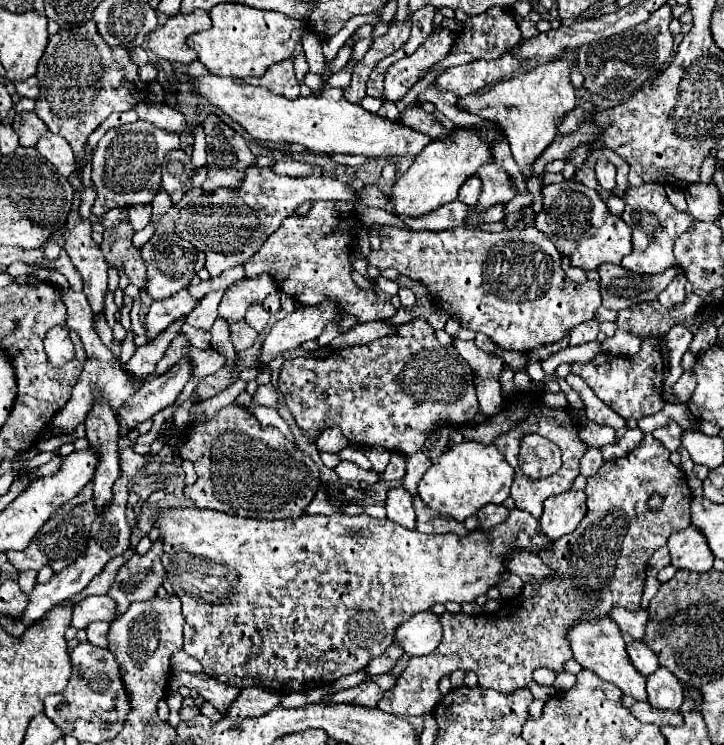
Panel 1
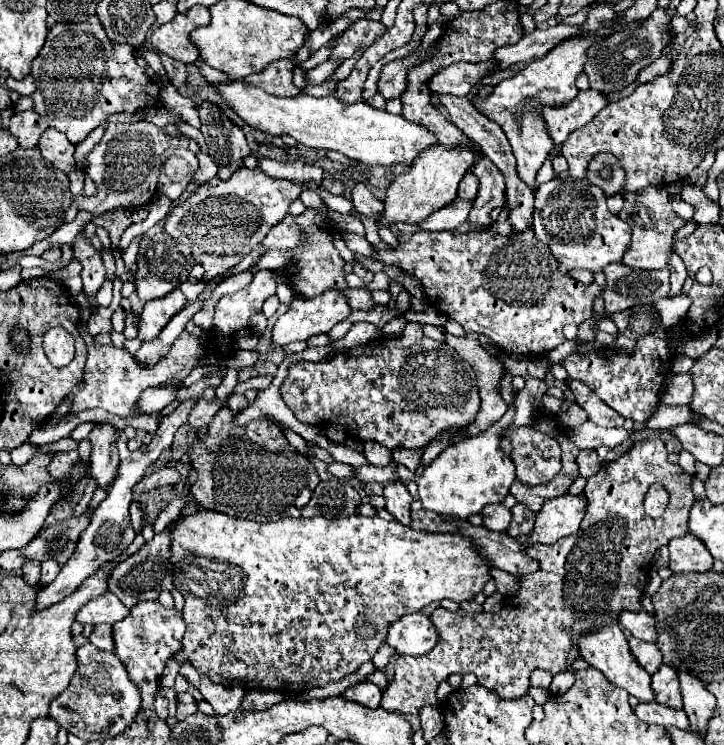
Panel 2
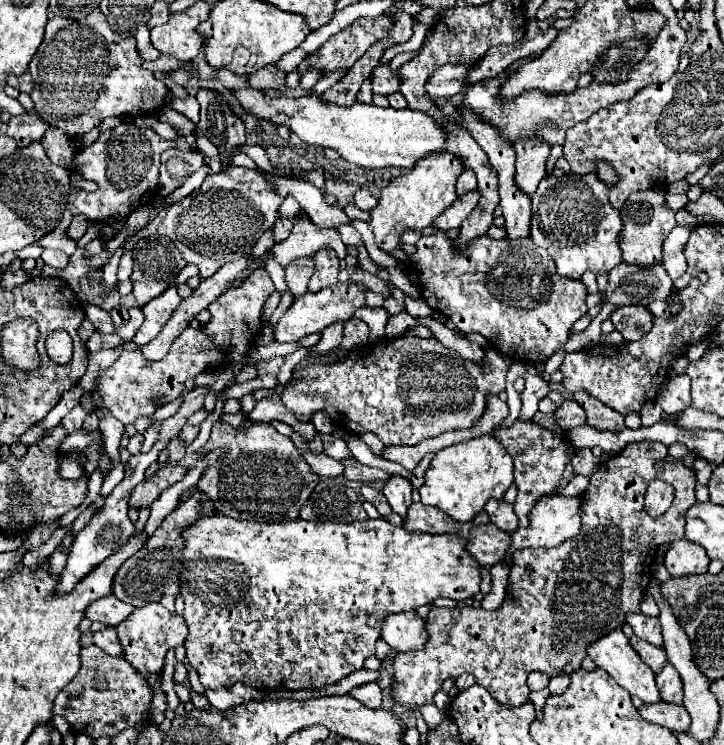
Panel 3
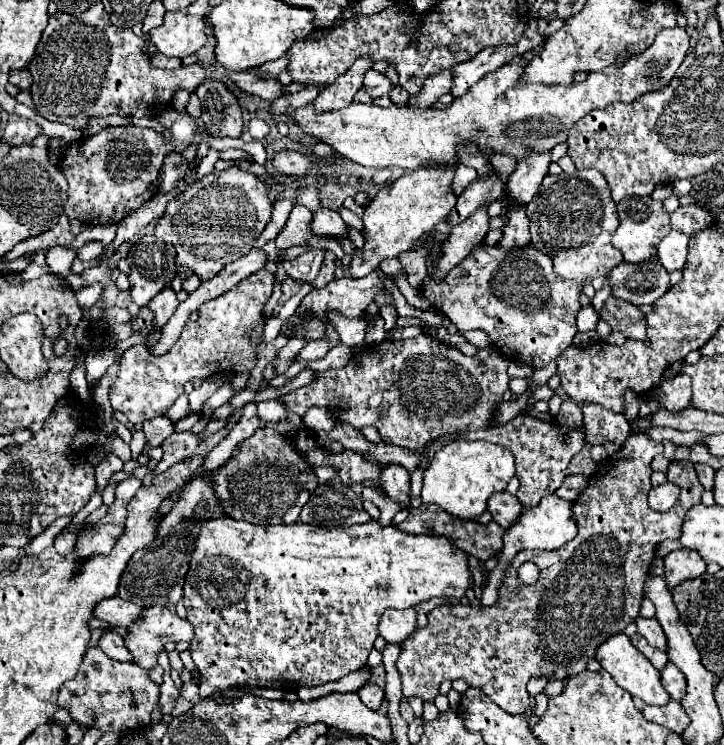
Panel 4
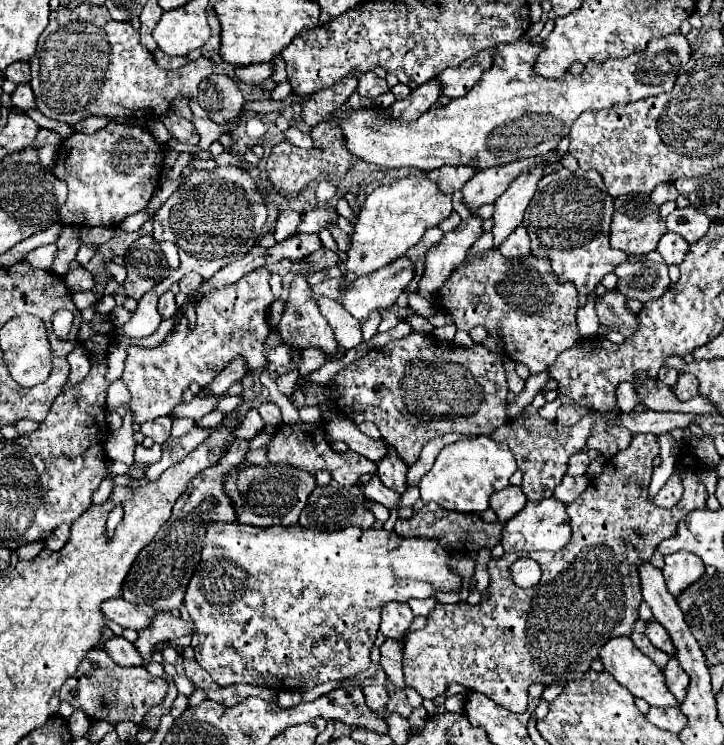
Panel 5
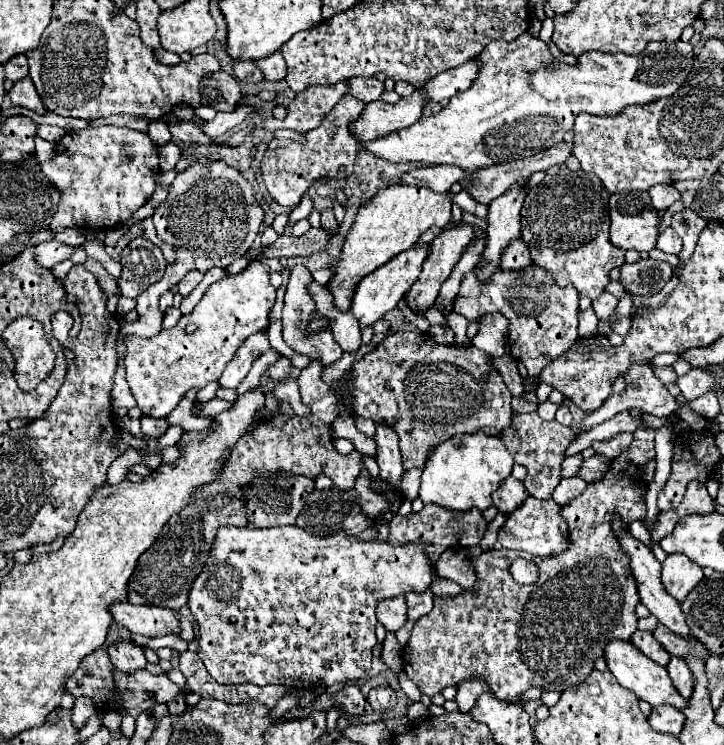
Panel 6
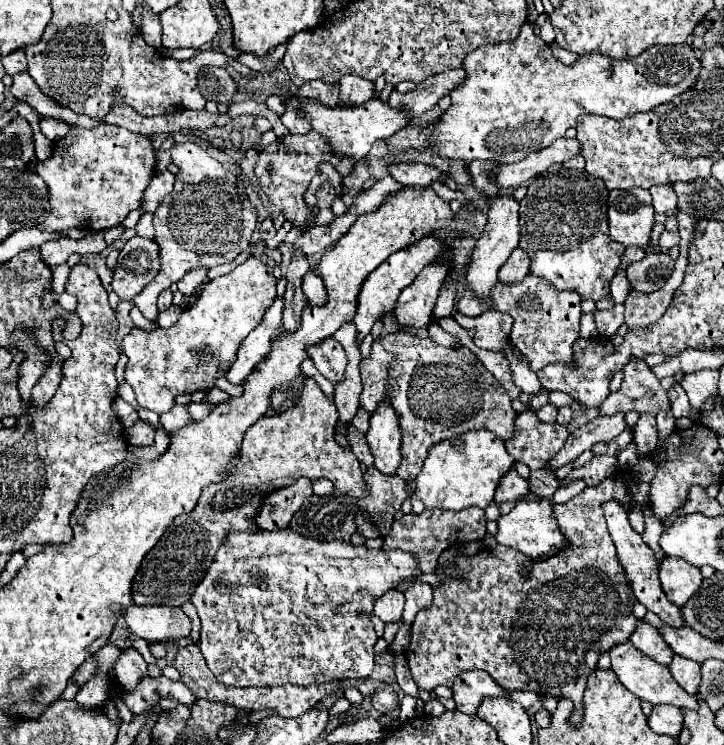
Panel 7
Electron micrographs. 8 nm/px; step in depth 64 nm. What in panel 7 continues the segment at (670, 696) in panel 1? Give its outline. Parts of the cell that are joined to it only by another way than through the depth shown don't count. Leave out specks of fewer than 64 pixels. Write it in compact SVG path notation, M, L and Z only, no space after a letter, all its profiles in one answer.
M674 656L672 664L668 668L670 668L674 680L678 682L678 686L682 686L682 690L686 690L692 696L698 692L700 678L702 678L698 662L692 662L692 660L684 658L684 656Z

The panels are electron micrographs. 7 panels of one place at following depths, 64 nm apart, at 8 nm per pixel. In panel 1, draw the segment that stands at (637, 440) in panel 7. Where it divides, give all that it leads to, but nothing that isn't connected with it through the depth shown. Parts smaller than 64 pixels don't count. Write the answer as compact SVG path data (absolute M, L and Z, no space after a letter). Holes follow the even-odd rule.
M644 434L640 446L630 450L624 458L604 462L598 474L588 478L584 492L588 496L588 512L584 520L578 524L578 528L572 534L556 540L550 552L538 554L552 570L560 570L560 578L526 584L520 596L512 600L504 600L502 608L492 616L480 614L474 618L466 618L464 612L460 614L444 612L440 616L440 622L444 626L444 636L440 646L428 656L418 656L410 660L408 668L398 676L398 684L392 690L384 692L384 698L376 704L380 710L398 714L402 718L428 714L428 704L438 704L442 698L438 690L440 678L460 668L466 672L468 670L476 672L478 684L482 688L492 688L506 694L514 692L516 688L526 688L536 668L544 666L554 672L562 672L564 662L572 658L570 644L564 638L566 626L580 620L604 618L614 606L622 606L626 610L640 610L640 598L646 580L644 570L648 560L658 548L666 546L672 532L686 528L690 522L692 494L688 488L688 480L684 472L670 462L670 452L662 446L662 442L658 442L652 434ZM652 494L660 494L662 498L666 498L666 504L660 506L660 510L650 510L648 498Z

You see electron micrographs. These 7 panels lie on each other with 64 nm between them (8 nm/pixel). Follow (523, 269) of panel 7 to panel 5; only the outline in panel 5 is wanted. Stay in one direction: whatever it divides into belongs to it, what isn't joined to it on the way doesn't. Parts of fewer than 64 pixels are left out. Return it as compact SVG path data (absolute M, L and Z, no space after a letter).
M524 224L516 226L516 230L500 244L498 250L500 250L506 258L528 256L528 252L530 252L530 238L528 238L526 226L524 226Z

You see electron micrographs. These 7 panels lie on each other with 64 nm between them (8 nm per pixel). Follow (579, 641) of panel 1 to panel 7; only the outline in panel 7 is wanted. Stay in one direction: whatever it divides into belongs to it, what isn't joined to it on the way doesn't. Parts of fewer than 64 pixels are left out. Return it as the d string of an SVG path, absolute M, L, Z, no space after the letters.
M622 642L622 644L616 644L612 646L612 650L608 650L610 654L610 662L612 662L612 670L614 674L618 676L618 680L632 692L636 694L640 700L646 700L650 704L672 704L672 706L678 706L678 708L688 708L688 710L696 710L698 708L698 702L696 702L696 696L690 696L686 694L678 684L676 680L672 678L670 670L658 662L654 662L652 658L648 658L646 654L642 654L640 650L636 650L630 642Z

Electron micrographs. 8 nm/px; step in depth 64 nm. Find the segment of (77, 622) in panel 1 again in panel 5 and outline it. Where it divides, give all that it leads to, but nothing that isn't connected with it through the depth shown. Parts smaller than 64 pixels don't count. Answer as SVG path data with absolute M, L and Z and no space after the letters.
M112 598L108 602L100 604L100 612L108 618L120 624L122 628L132 628L132 630L142 630L154 620L156 610L152 606L138 606L130 604L124 598Z

